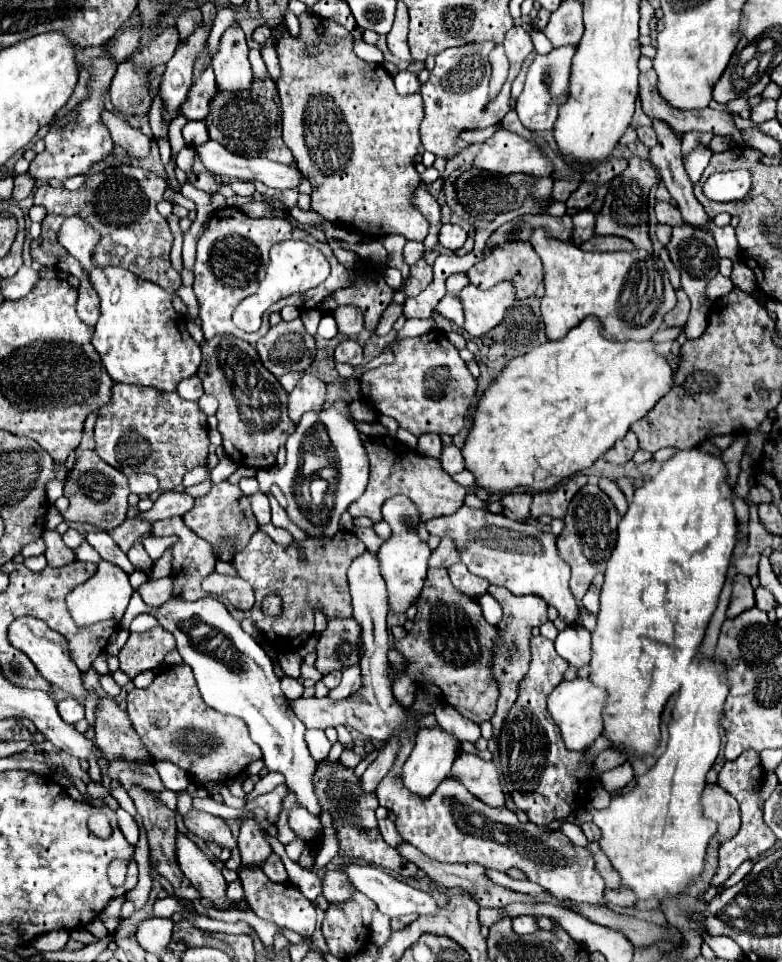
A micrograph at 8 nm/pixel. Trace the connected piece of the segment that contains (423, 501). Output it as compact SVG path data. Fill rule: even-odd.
M365 436L363 444L365 444L365 450L367 450L367 456L371 462L371 476L369 476L369 484L367 484L367 490L361 496L361 500L355 500L349 506L349 514L353 518L367 516L367 518L379 522L383 502L395 494L409 496L421 508L421 518L425 522L431 518L437 518L437 516L453 514L461 508L467 490L461 484L457 484L443 470L439 460L421 456L419 452L407 448L403 442L389 438L389 436Z

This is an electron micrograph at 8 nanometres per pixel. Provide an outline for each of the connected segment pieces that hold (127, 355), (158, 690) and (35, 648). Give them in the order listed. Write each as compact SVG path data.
M77 216L63 222L59 230L59 242L83 264L101 296L101 316L95 324L93 346L99 352L101 362L113 382L141 384L173 392L181 380L197 374L203 362L201 350L189 336L187 322L179 322L187 318L173 310L171 302L175 294L159 288L153 282L137 278L129 270L115 266L95 266L91 254L97 244L97 232L93 232L93 228L89 228L89 224Z
M187 664L165 668L163 672L159 672L155 676L153 684L145 690L133 688L129 692L129 718L131 718L133 728L141 736L143 744L147 746L149 754L155 760L169 760L169 762L177 764L181 770L185 770L189 776L193 776L197 780L223 784L223 782L235 778L237 774L241 774L243 768L247 768L253 760L261 758L261 750L249 738L247 724L241 718L225 716L225 714L213 712L209 706L205 706L205 702L201 700L199 688L195 684L193 670Z
M23 616L23 618L13 620L11 626L9 626L9 642L17 650L21 650L21 652L25 652L29 656L29 660L35 664L35 668L39 670L39 674L53 688L59 688L59 690L67 692L71 698L75 698L79 702L87 700L89 690L85 690L83 680L81 680L81 672L79 672L79 668L73 664L73 660L69 656L67 640L61 634L57 634L55 630L51 630L43 620L35 618L35 616Z

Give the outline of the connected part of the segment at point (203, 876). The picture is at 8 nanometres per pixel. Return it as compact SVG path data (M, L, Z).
M177 834L175 854L177 854L177 864L183 870L183 874L205 898L211 898L215 902L215 908L219 910L231 908L231 902L225 900L227 882L221 870L213 866L213 862L197 848L195 842L191 842L185 834Z

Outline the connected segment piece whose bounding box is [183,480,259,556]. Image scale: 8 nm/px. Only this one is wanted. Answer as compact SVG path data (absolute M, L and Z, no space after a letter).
M223 480L219 484L213 484L211 490L205 494L205 496L199 496L195 498L195 506L193 510L189 510L185 516L183 516L185 524L197 534L201 536L203 540L207 540L209 544L213 544L213 552L215 556L221 556L221 542L225 538L231 540L233 548L235 548L235 554L241 552L247 544L249 544L249 538L257 532L259 524L251 510L251 502L249 502L249 496L245 496L241 492L241 488L237 484L231 484L229 480Z

